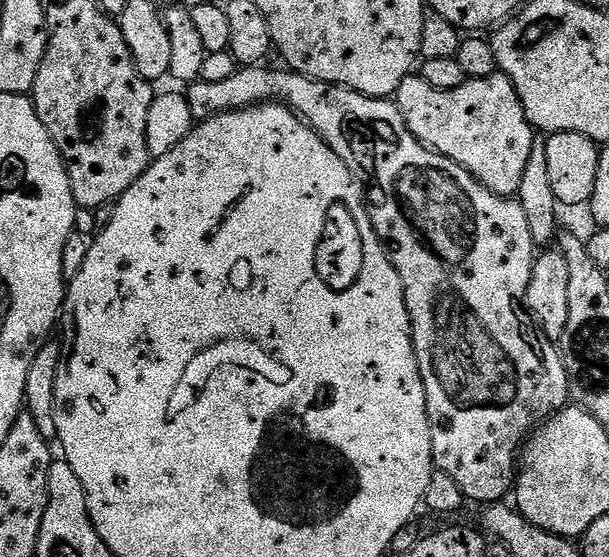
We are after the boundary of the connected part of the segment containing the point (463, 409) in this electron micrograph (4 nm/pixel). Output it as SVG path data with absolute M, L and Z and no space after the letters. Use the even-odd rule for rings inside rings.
M241 66L238 67L235 74L231 74L231 78L227 78L223 82L207 82L200 79L188 85L187 95L194 121L210 120L211 117L224 112L253 108L257 104L270 102L284 104L285 107L293 109L305 123L311 125L321 135L321 140L327 142L327 146L331 146L331 150L335 150L335 154L339 154L339 158L343 158L346 166L354 174L359 174L360 179L368 185L367 203L373 229L376 230L377 237L387 249L389 258L403 282L405 305L409 311L409 322L413 334L413 349L417 355L417 365L421 371L427 398L427 418L431 426L431 446L433 447L433 463L436 471L447 474L447 478L453 479L455 486L459 486L459 490L465 495L466 501L474 500L475 503L481 504L480 506L492 506L504 501L505 495L508 492L510 495L511 489L514 487L515 473L519 468L519 449L526 443L527 437L538 425L570 403L569 383L571 383L571 377L568 370L565 369L565 362L561 359L558 345L541 333L525 303L525 295L533 273L535 245L531 229L527 226L527 217L523 215L523 206L515 198L500 196L487 190L487 186L479 183L466 168L451 162L451 158L447 158L443 154L433 152L423 142L415 139L403 114L397 109L396 103L392 99L364 96L358 92L350 92L347 88L338 88L336 84L324 84L318 80L312 80L310 76L299 76L292 70L280 72L277 68L265 67Z

